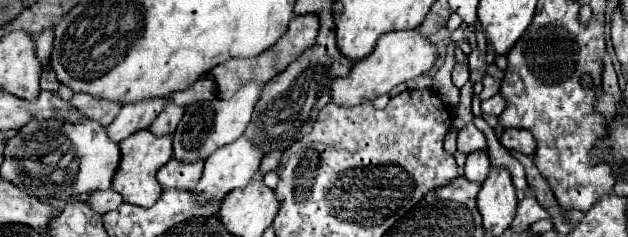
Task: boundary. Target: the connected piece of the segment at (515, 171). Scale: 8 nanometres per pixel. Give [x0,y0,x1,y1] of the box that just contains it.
[474,116,528,190]

